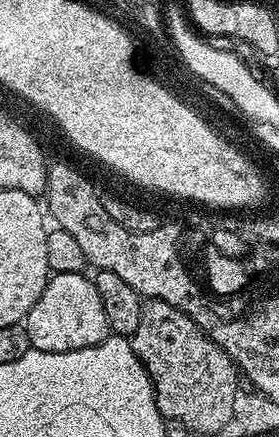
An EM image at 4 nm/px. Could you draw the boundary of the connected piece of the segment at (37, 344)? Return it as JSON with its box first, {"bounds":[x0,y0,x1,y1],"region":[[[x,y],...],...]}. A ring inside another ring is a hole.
{"bounds":[24,273,110,352],"region":[[[85,273],[57,274],[49,279],[40,292],[40,300],[32,304],[24,325],[33,349],[40,352],[72,352],[80,348],[92,348],[110,334],[110,325],[104,316],[104,304],[100,304],[100,292]]]}

